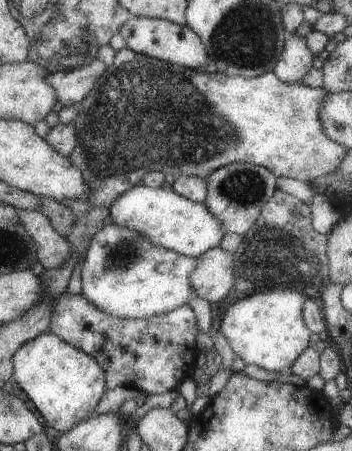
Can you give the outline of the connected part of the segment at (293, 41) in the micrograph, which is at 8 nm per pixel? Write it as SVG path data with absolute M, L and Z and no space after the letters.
M290 34L284 46L283 56L276 64L274 73L282 81L299 83L304 74L312 68L313 50L308 46L306 37Z

